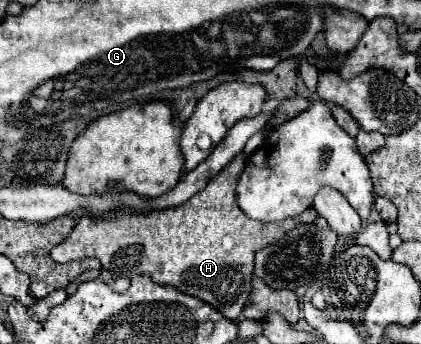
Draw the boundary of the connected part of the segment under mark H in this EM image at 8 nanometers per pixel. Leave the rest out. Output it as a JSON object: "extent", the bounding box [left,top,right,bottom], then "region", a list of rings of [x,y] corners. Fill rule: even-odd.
{"extent":[50,153,316,319],"region":[[[240,153],[222,173],[218,173],[202,193],[196,193],[188,203],[164,209],[164,211],[152,211],[152,213],[112,213],[110,217],[94,217],[84,215],[76,219],[76,225],[68,239],[58,243],[50,255],[58,263],[68,263],[84,257],[98,257],[102,261],[102,267],[108,269],[114,277],[128,277],[132,279],[138,273],[152,275],[156,283],[172,285],[180,289],[182,293],[194,295],[204,299],[206,303],[212,303],[218,311],[222,311],[228,319],[238,319],[246,299],[252,289],[252,269],[254,269],[254,253],[256,249],[262,249],[270,245],[272,241],[284,237],[286,231],[300,223],[312,223],[316,219],[316,211],[308,207],[308,211],[300,213],[296,219],[284,219],[284,223],[260,223],[254,219],[248,219],[244,211],[240,211],[236,203],[236,183],[240,179],[240,173],[246,167],[246,157]]]}

